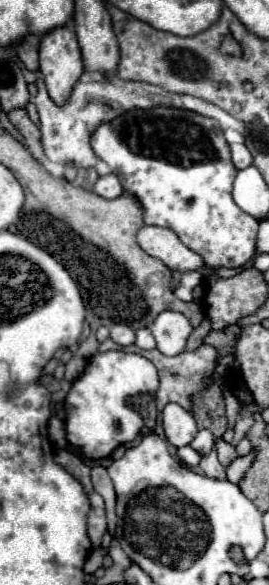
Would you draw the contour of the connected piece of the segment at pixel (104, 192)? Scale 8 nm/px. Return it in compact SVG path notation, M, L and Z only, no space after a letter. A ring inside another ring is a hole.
M106 174L106 176L100 176L96 182L94 182L94 188L92 188L98 196L102 198L118 198L124 190L122 190L122 184L120 180L114 176L114 174Z

